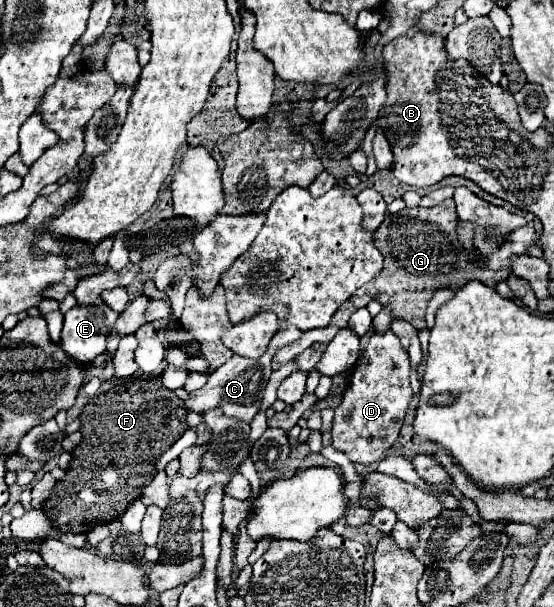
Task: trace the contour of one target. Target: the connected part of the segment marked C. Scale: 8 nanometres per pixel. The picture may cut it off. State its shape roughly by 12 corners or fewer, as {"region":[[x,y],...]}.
{"region":[[286,324],[260,358],[234,354],[184,402],[250,422],[270,378],[272,356],[300,332]]}

